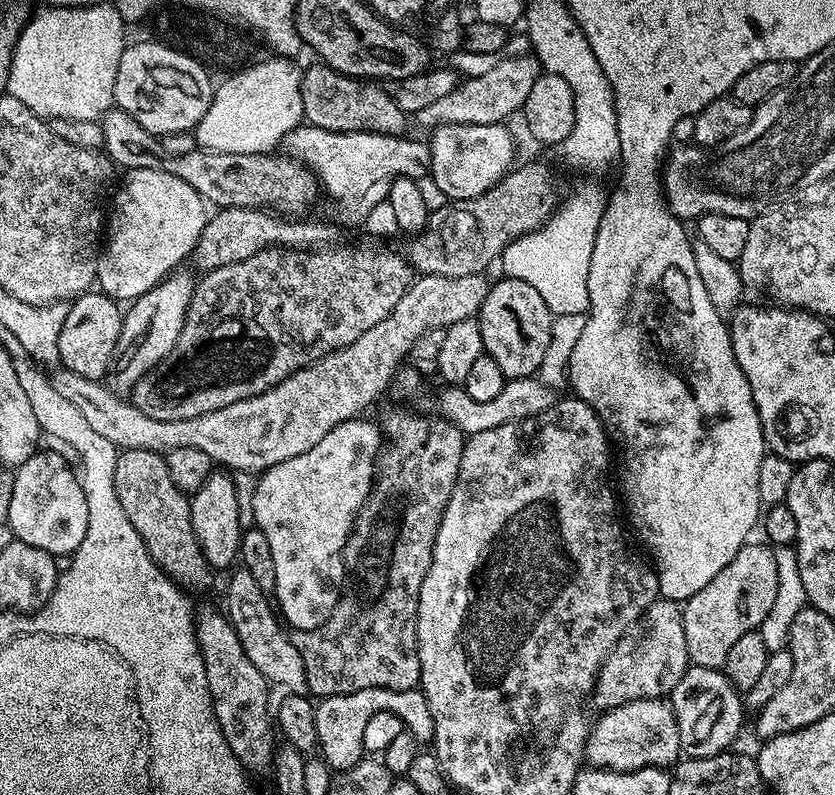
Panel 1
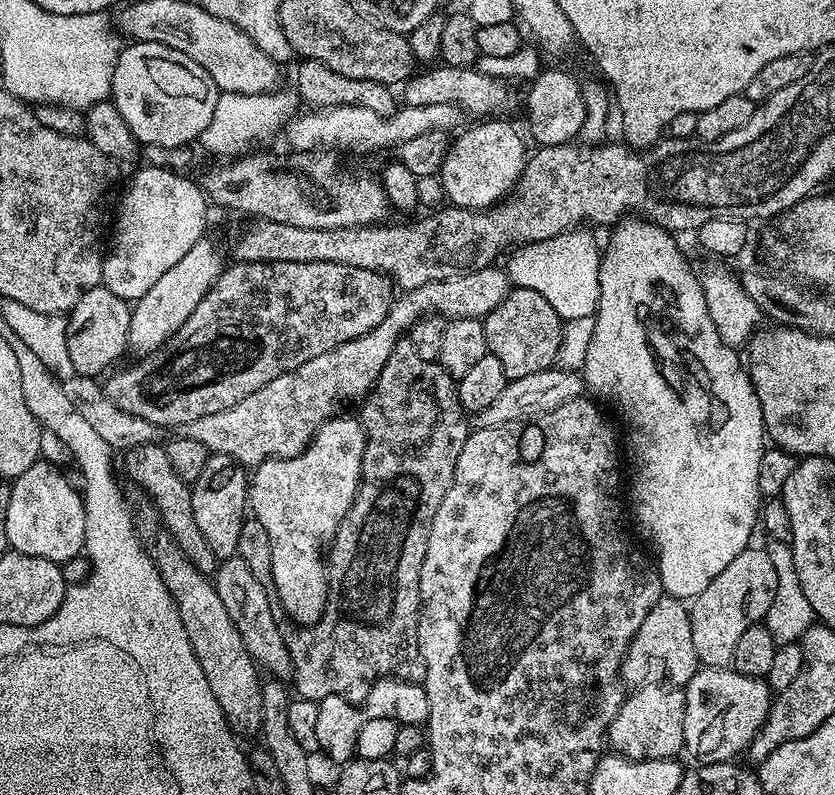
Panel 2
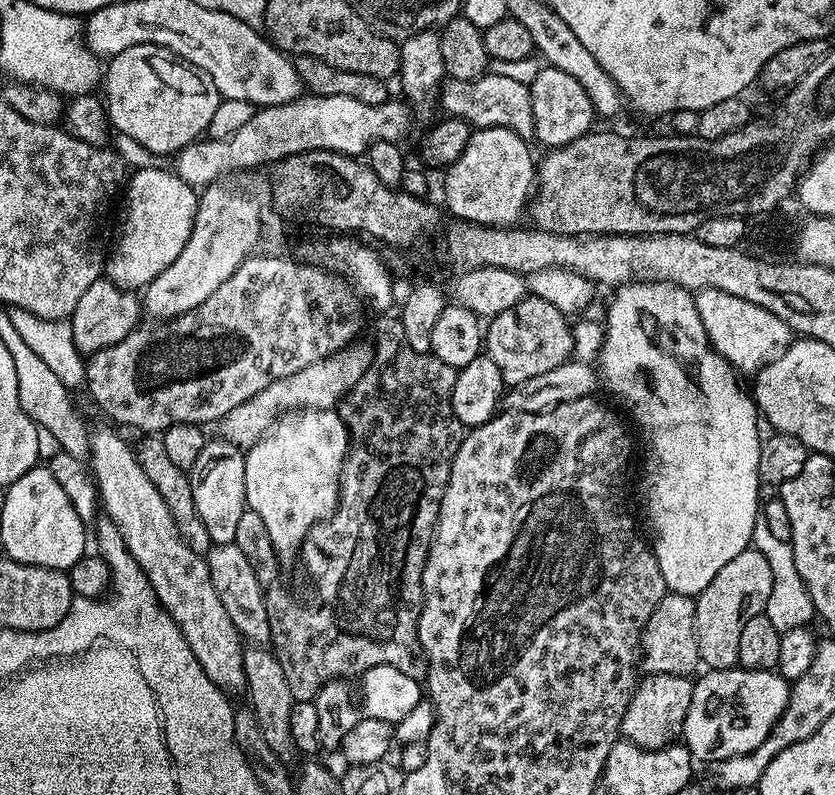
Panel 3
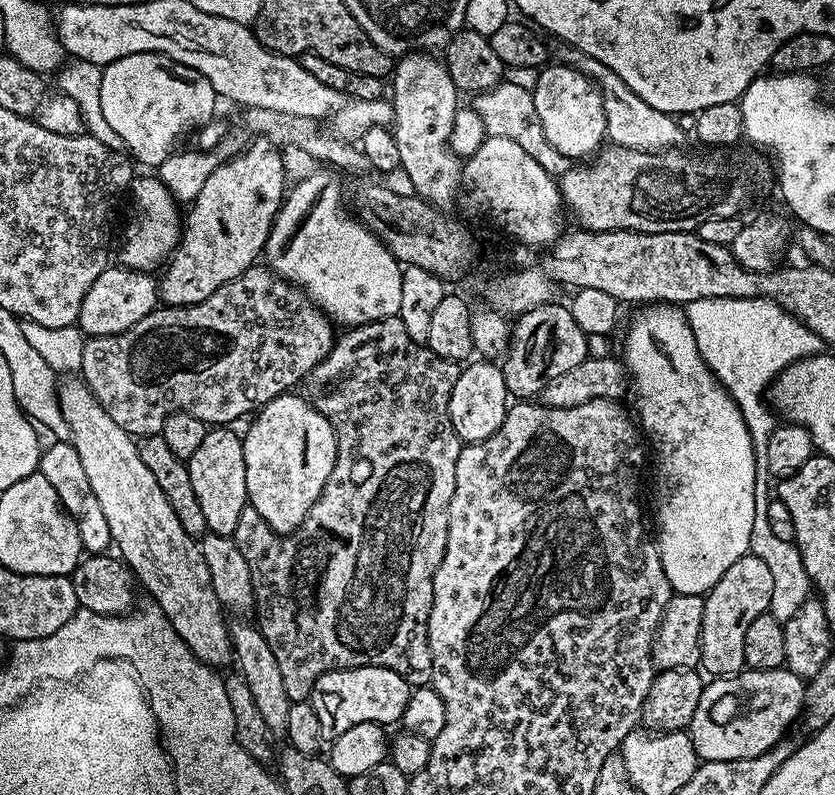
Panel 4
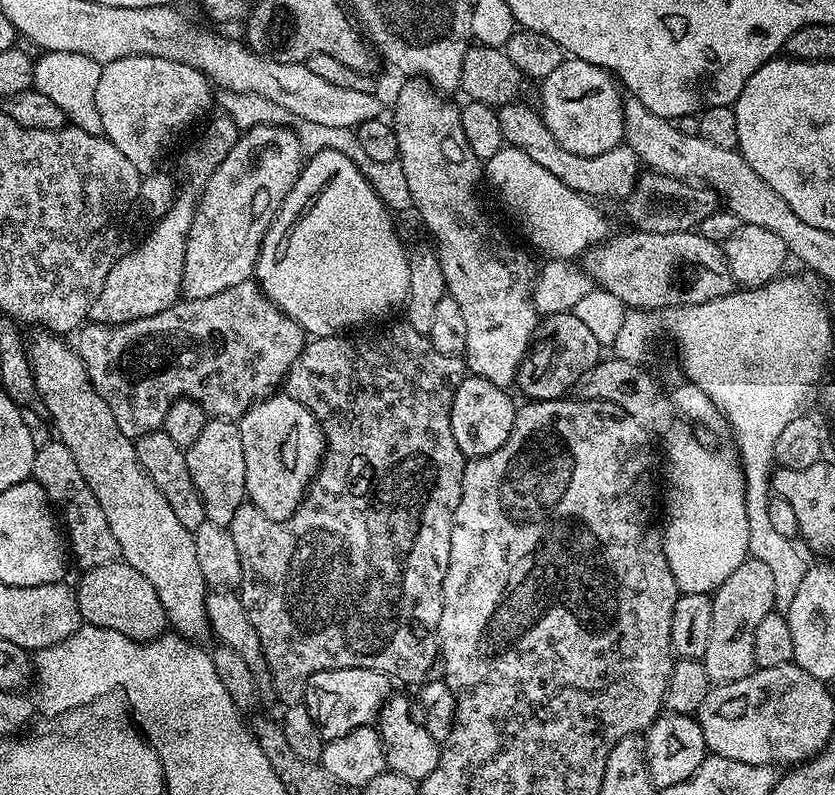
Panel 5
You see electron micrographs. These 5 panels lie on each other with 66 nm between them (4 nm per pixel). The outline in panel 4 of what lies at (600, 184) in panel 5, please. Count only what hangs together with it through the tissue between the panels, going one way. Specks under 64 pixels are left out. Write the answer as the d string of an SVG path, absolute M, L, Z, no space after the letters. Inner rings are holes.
M508 83L495 84L489 92L475 93L473 100L476 101L471 101L470 107L482 118L489 136L510 138L510 142L526 150L526 154L530 154L530 158L534 158L534 162L538 162L538 166L542 166L542 170L546 170L553 178L563 176L570 167L570 161L567 156L558 154L558 150L554 150L554 146L550 146L550 141L546 139L542 121L538 119L538 110L534 107L531 87L523 88L520 84Z

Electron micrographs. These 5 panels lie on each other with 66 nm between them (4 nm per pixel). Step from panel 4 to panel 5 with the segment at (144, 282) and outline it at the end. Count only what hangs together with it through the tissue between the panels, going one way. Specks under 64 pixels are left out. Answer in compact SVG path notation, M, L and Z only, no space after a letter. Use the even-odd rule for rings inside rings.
M184 192L168 205L168 211L159 217L156 229L145 238L144 244L133 252L125 251L116 265L106 274L106 286L102 294L94 298L88 320L94 324L129 324L138 318L150 318L162 314L182 296L182 274L186 262L186 238L190 234L190 222L194 222L197 193Z

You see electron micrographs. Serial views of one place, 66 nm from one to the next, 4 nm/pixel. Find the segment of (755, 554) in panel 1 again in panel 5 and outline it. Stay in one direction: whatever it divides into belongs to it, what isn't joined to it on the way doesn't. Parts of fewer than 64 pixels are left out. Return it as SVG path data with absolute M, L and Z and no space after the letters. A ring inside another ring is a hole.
M749 558L711 593L711 597L714 622L710 622L710 646L706 646L702 663L713 685L738 682L756 668L754 630L758 630L758 622L774 610L774 577L764 563Z

